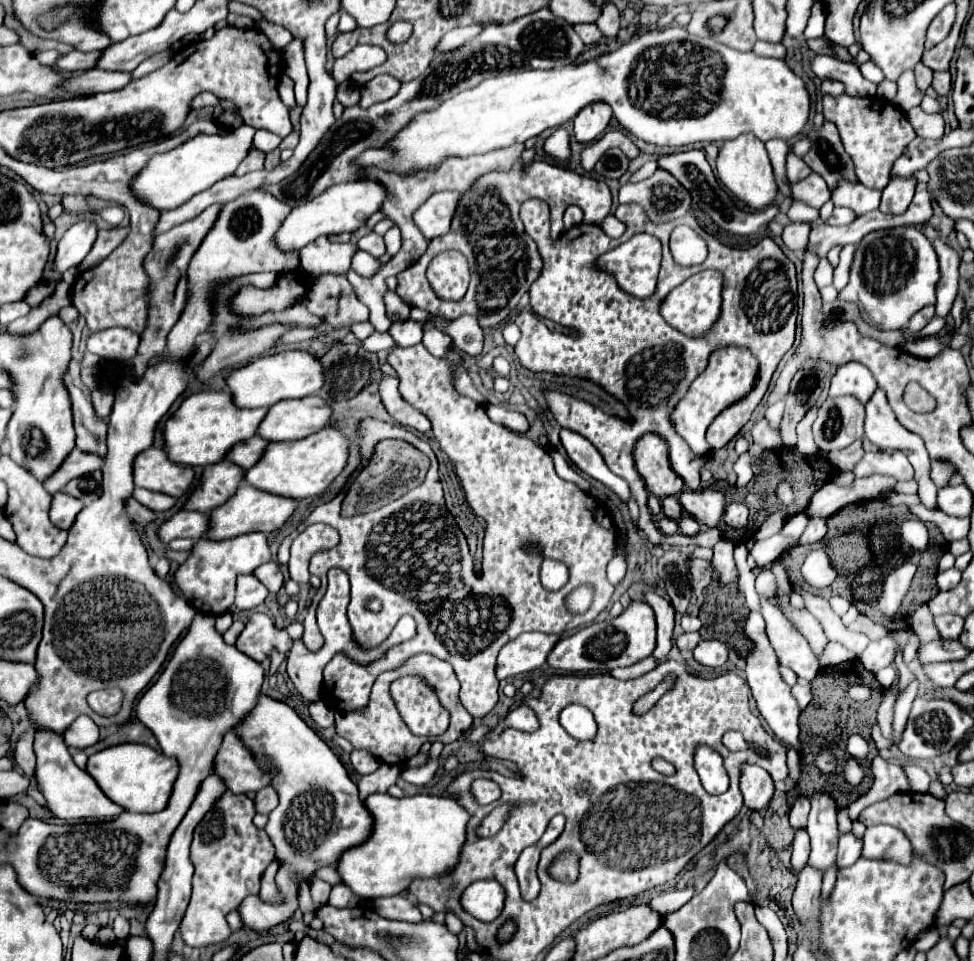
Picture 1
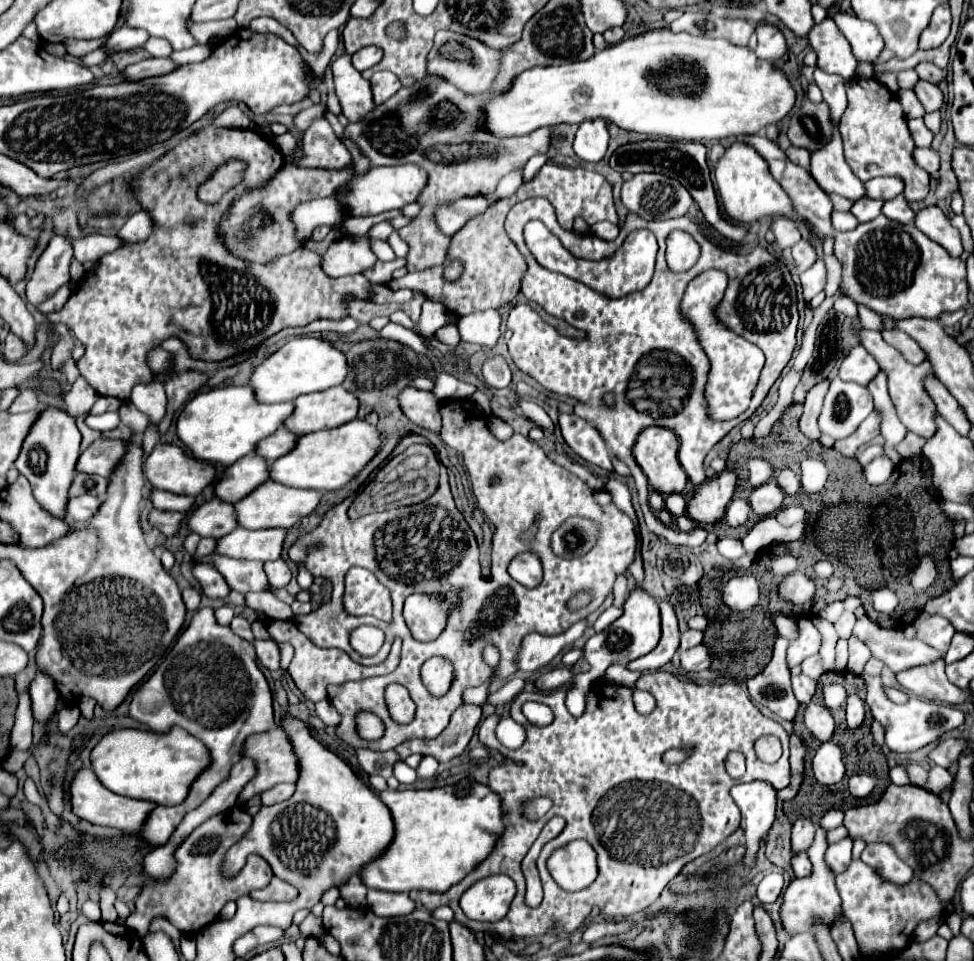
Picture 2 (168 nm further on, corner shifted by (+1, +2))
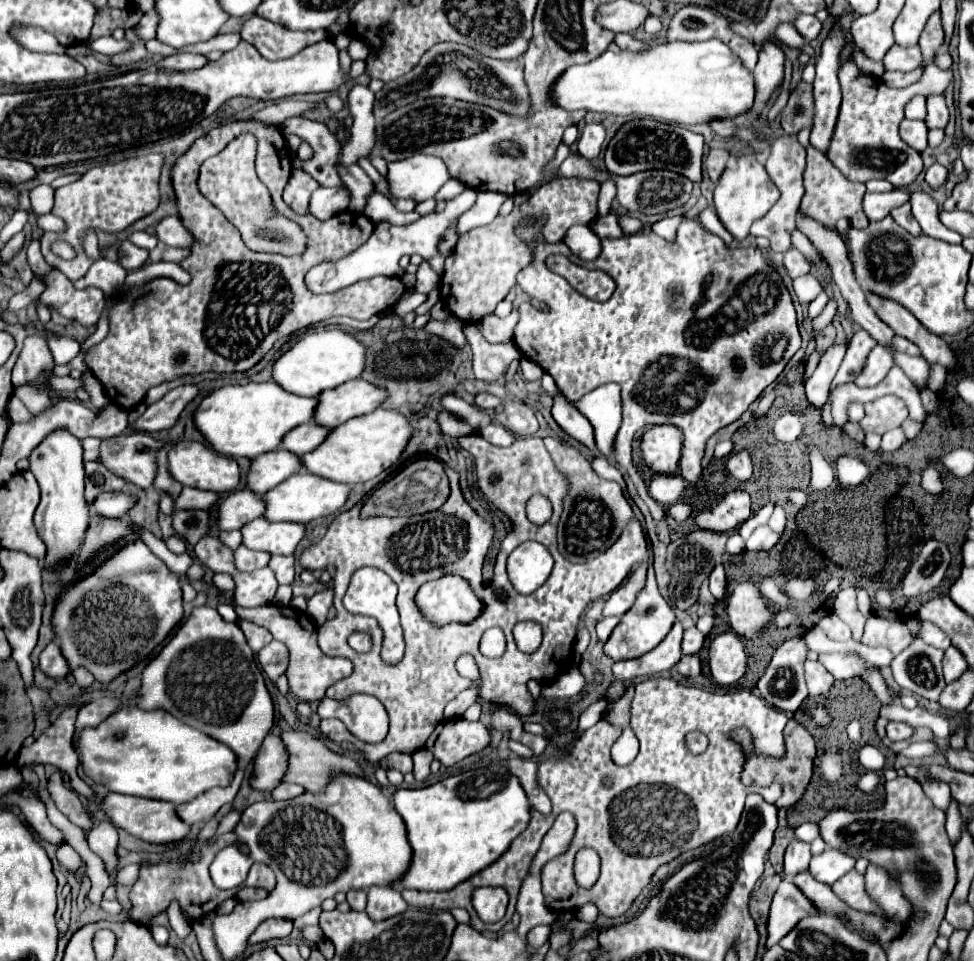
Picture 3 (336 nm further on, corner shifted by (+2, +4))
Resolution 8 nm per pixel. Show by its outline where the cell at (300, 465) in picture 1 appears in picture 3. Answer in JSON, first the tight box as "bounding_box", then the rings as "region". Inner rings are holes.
{"bounding_box":[302,409,412,483],"region":[[[376,409],[368,415],[354,417],[326,435],[326,439],[310,453],[302,455],[302,467],[318,477],[336,481],[336,483],[364,483],[384,469],[390,469],[402,455],[408,439],[412,435],[412,427],[408,421],[396,411]]]}

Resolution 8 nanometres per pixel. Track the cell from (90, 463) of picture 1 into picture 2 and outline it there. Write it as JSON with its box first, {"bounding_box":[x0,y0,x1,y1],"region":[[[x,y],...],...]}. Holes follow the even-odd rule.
{"bounding_box":[77,437,129,477],"region":[[[99,437],[97,441],[91,443],[91,447],[87,451],[81,453],[81,457],[77,461],[77,471],[111,477],[113,471],[117,469],[117,463],[121,463],[127,445],[129,443],[125,443],[123,439]]]}

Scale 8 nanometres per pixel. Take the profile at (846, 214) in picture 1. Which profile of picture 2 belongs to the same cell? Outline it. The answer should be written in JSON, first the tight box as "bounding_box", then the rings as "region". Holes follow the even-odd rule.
{"bounding_box":[851,197,883,223],"region":[[[865,197],[865,199],[859,199],[853,205],[851,213],[859,219],[859,223],[865,223],[869,219],[875,219],[881,213],[881,207],[883,207],[881,199],[869,199],[869,197]]]}

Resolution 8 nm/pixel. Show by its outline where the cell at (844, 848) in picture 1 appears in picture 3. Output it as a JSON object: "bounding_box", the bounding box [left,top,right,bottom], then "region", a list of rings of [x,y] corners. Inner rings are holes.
{"bounding_box":[810,847,856,885],"region":[[[828,847],[824,853],[812,857],[810,861],[810,873],[828,885],[838,881],[842,875],[846,875],[850,869],[854,869],[856,859],[852,859],[848,853],[840,849]]]}

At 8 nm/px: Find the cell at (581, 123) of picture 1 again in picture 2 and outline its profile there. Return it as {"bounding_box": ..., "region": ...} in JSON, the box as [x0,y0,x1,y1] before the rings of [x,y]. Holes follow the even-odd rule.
{"bounding_box":[573,119,609,163],"region":[[[593,119],[593,121],[583,121],[579,125],[573,149],[579,159],[597,163],[605,157],[607,143],[609,143],[607,123],[603,119]]]}

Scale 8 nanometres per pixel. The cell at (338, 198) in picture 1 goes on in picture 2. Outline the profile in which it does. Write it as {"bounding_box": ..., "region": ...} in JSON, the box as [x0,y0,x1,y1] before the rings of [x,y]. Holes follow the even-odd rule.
{"bounding_box":[337,163,427,217],"region":[[[405,163],[399,167],[373,167],[367,175],[363,177],[353,177],[349,181],[349,193],[337,195],[337,199],[343,203],[347,211],[355,217],[363,215],[379,215],[391,209],[401,209],[409,203],[415,203],[427,183],[427,175],[423,167],[417,167],[415,163]]]}

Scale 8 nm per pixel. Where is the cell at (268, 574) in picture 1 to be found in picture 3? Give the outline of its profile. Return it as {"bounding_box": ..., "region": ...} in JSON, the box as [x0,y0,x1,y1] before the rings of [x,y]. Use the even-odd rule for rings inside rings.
{"bounding_box":[268,555,294,583],"region":[[[272,555],[268,567],[274,571],[278,583],[292,583],[292,579],[294,579],[294,557]]]}

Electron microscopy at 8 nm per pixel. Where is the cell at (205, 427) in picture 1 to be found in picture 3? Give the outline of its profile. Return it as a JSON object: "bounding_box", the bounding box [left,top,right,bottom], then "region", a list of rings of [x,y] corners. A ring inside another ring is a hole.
{"bounding_box":[192,381,316,459],"region":[[[274,381],[226,385],[200,401],[192,421],[206,443],[216,449],[216,453],[226,457],[254,459],[262,453],[278,449],[284,433],[302,423],[308,423],[312,419],[314,407],[316,399],[284,393],[284,389],[280,389]]]}

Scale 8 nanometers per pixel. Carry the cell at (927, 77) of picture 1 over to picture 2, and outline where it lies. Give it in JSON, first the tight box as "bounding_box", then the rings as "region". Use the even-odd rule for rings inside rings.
{"bounding_box":[913,81,943,113],"region":[[[919,81],[913,89],[915,89],[915,93],[917,93],[917,97],[923,103],[923,107],[925,107],[927,113],[941,111],[941,107],[943,107],[943,93],[941,93],[941,89],[937,85]]]}

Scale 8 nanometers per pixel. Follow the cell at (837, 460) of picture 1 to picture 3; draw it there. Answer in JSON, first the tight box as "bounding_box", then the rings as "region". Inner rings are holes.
{"bounding_box":[860,395,908,435],"region":[[[886,395],[880,399],[874,399],[866,405],[866,415],[860,421],[860,427],[864,433],[880,433],[884,435],[890,429],[900,427],[900,423],[908,417],[908,409],[904,401],[900,401],[894,395]]]}

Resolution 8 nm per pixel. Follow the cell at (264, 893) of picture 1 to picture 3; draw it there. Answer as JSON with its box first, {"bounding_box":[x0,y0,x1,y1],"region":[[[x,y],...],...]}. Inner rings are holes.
{"bounding_box":[236,887,270,901],"region":[[[240,887],[240,891],[236,893],[238,901],[250,901],[250,899],[264,899],[268,897],[270,891],[260,889],[260,887]]]}

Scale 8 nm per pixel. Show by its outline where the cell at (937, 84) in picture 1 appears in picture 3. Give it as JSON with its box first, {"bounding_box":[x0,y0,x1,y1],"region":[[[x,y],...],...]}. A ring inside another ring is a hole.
{"bounding_box":[884,45,922,71],"region":[[[892,45],[892,49],[884,57],[884,67],[894,71],[914,71],[920,65],[922,65],[922,53],[918,45],[908,49],[900,49],[898,45]]]}

